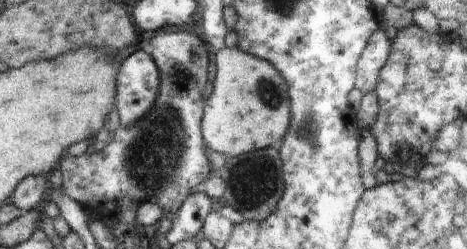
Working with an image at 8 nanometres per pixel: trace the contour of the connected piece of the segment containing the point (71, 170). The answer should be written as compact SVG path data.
M158 32L150 40L152 44L151 57L154 59L160 73L160 88L158 98L150 112L140 118L132 126L120 126L114 132L112 141L102 150L93 154L84 153L75 157L66 154L58 168L62 171L62 192L70 198L78 201L87 210L94 212L94 218L111 224L114 215L119 212L126 201L135 201L137 204L154 202L164 208L164 216L169 221L174 220L176 210L182 206L182 202L188 198L197 185L206 182L208 177L215 173L208 158L208 148L205 145L201 133L201 120L203 117L204 88L208 84L209 52L202 38L190 32Z

